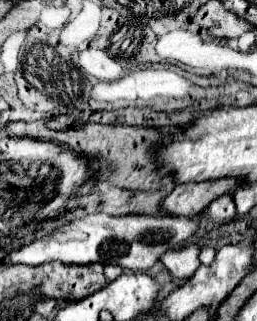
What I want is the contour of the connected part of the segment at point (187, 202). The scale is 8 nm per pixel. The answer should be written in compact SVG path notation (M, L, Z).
M235 178L177 184L175 190L163 200L161 208L163 212L175 214L175 216L201 214L203 208L207 208L215 198L219 198L221 194L233 192L235 186L239 186L239 180Z

